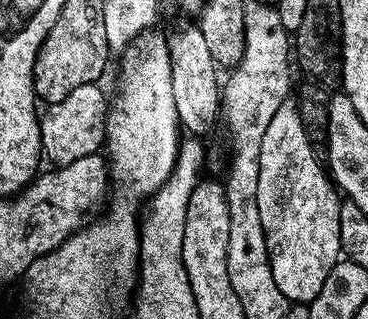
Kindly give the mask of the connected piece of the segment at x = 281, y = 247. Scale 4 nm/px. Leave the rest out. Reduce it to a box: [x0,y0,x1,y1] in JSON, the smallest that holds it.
[256,99,342,303]

